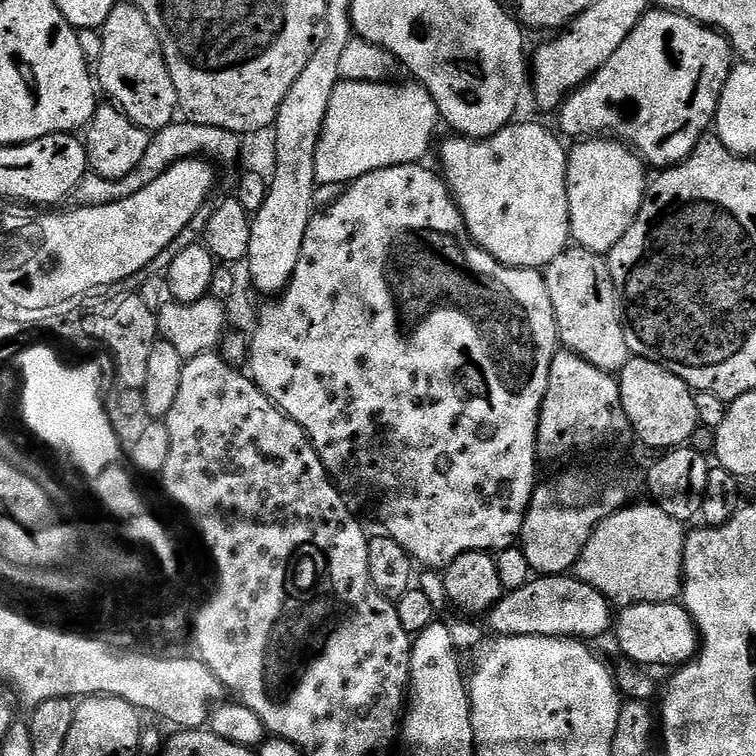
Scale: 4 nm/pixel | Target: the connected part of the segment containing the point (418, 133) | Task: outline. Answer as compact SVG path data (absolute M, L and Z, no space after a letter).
M341 79L336 85L316 147L317 185L347 186L374 170L419 164L425 159L436 124L441 123L438 106L420 84L392 83Z

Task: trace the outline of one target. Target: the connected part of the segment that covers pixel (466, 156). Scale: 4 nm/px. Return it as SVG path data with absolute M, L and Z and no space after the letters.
M513 122L485 140L453 135L452 140L446 141L440 148L443 175L464 216L468 235L499 264L508 268L547 269L548 264L554 262L554 258L558 258L558 254L562 254L570 244L568 152L560 145L561 137L553 132L547 132L540 124Z

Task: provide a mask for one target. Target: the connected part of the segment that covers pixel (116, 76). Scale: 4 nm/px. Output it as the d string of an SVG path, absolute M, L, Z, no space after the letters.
M118 2L103 27L99 29L100 61L95 61L94 76L98 88L109 101L130 118L138 127L149 134L161 132L177 119L180 103L178 90L170 78L158 34L146 22L146 14L130 2Z

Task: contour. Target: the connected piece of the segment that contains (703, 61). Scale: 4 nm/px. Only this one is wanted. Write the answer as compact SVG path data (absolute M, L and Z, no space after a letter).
M649 10L638 26L634 26L626 42L614 50L610 62L606 62L606 66L599 68L581 88L575 88L561 102L559 131L565 137L588 138L599 134L604 138L615 138L633 149L649 169L675 168L713 127L718 102L733 67L734 53L723 32L707 28L677 12Z

